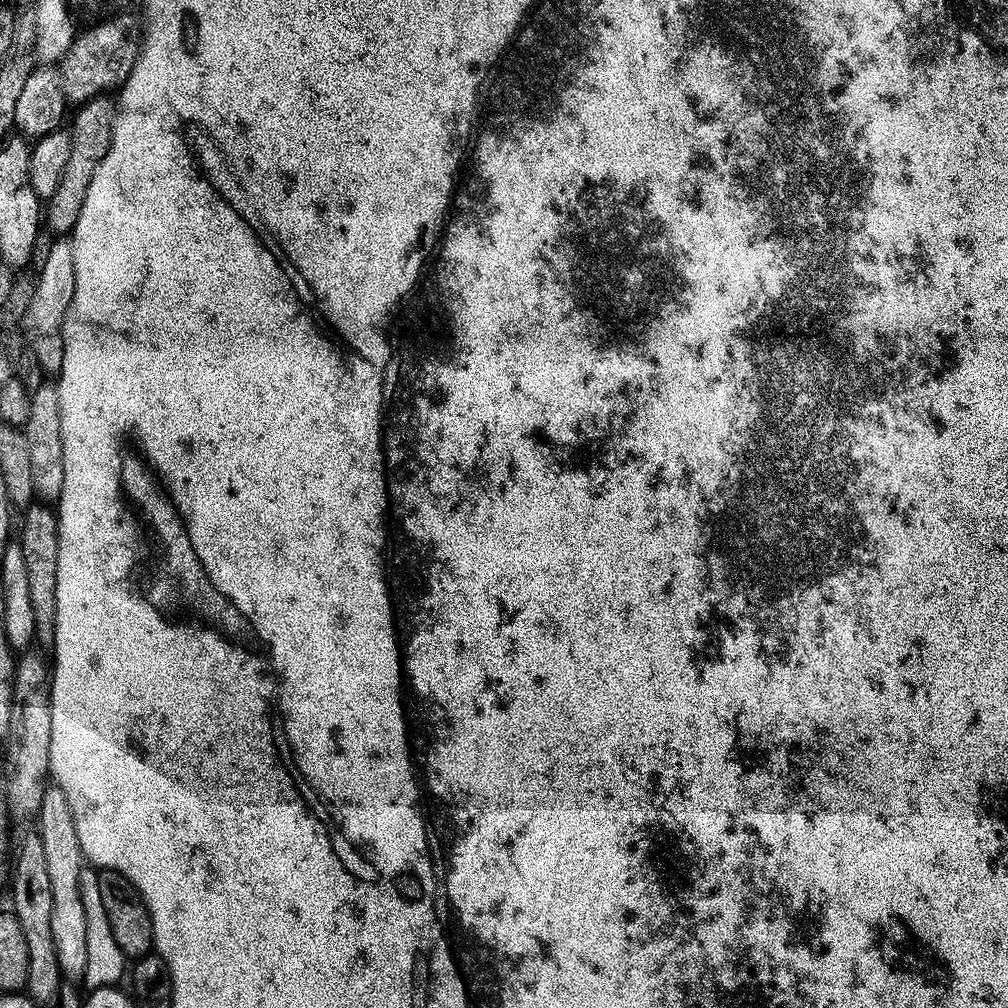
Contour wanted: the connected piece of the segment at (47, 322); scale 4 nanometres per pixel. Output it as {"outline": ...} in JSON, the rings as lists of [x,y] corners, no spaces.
{"outline":[[[64,238],[56,241],[48,250],[39,274],[36,274],[35,298],[32,300],[32,317],[36,326],[36,346],[40,368],[46,374],[56,374],[64,362],[65,340],[71,323],[74,300],[74,258],[71,243]]]}

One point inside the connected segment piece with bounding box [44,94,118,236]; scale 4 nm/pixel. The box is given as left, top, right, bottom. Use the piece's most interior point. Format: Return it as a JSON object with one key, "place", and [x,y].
{"place":[91,132]}

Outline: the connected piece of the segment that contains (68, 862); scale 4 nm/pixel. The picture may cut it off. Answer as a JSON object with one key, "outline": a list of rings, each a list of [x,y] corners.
{"outline":[[[45,787],[39,820],[38,831],[42,838],[42,850],[46,850],[46,870],[50,873],[50,891],[54,898],[54,910],[50,910],[50,931],[54,937],[54,950],[58,954],[58,966],[69,981],[80,982],[86,970],[86,910],[82,907],[78,878],[86,861],[78,842],[78,830],[74,830],[70,802],[66,802],[66,794],[62,794],[60,788]]]}

